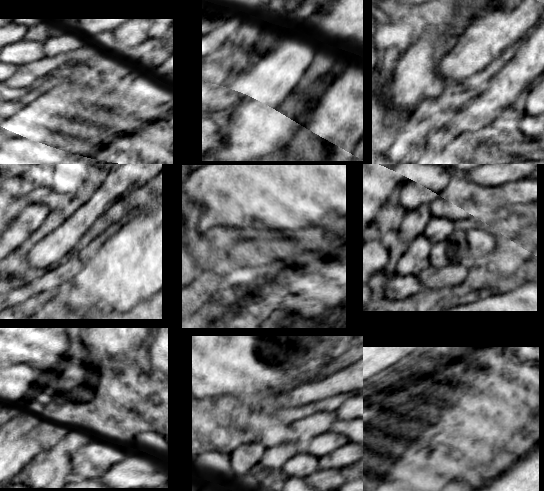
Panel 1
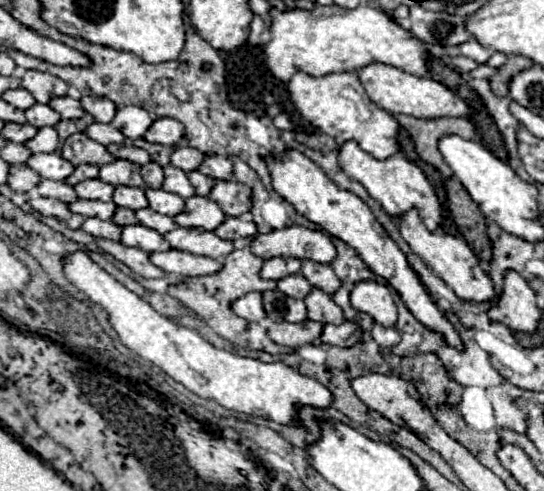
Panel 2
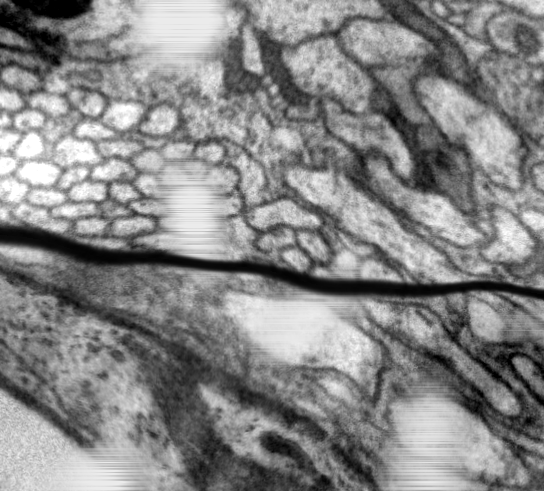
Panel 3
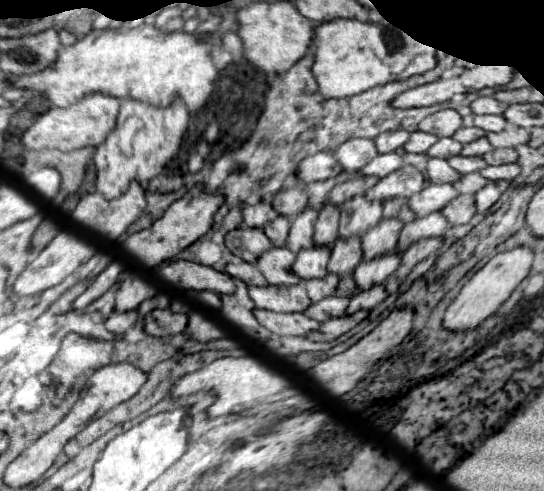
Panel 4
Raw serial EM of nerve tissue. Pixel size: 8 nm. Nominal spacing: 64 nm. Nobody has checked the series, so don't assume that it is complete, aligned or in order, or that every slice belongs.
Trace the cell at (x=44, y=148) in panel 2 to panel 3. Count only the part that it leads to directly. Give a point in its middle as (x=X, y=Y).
(x=31, y=144)

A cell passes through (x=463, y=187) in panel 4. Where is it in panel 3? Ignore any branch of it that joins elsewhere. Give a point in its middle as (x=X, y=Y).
(x=3, y=165)

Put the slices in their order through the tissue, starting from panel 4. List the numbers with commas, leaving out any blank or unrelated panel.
4, 2, 1, 3

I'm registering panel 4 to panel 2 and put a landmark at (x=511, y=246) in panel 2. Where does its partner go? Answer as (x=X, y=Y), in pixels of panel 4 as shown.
(x=20, y=230)

